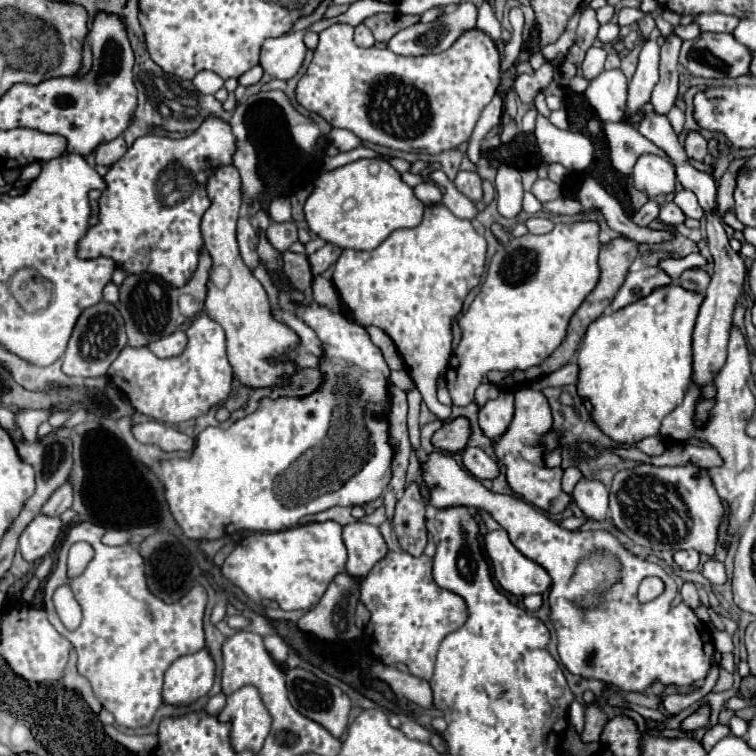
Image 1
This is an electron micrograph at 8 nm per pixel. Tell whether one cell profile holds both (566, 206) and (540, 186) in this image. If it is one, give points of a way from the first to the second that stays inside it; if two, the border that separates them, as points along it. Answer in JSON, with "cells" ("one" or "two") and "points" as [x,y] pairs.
{"cells":"two","points":[[543,205],[549,203],[550,201],[559,199],[563,196]]}

